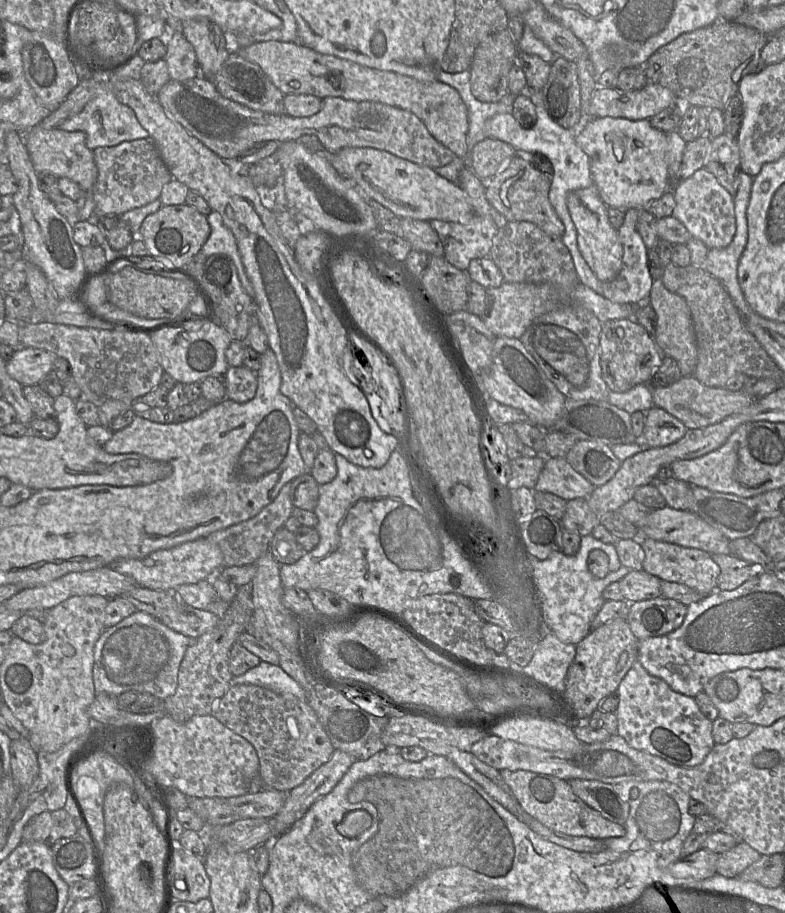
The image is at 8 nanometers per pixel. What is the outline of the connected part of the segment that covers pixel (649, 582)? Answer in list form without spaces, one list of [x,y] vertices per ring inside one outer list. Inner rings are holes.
[[[632,570],[619,581],[619,585],[624,600],[632,603],[660,597],[660,581],[645,570]]]

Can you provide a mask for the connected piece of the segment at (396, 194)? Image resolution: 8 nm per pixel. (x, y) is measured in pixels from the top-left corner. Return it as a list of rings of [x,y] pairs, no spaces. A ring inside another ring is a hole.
[[[346,147],[336,154],[327,154],[327,159],[342,178],[355,184],[364,198],[366,195],[376,200],[399,218],[467,223],[474,216],[473,207],[458,183],[438,175],[435,169],[368,147]]]

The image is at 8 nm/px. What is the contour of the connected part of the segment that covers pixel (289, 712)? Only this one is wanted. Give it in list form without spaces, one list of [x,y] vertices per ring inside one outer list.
[[[251,684],[236,685],[230,687],[217,701],[211,714],[252,744],[259,758],[259,774],[266,786],[282,792],[289,792],[300,785],[315,770],[328,762],[335,751],[312,707],[306,700],[299,700],[291,695],[277,694]]]

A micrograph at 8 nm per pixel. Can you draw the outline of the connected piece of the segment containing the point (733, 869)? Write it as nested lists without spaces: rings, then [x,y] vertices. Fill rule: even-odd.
[[[739,842],[732,849],[719,854],[716,873],[726,878],[739,876],[761,854],[745,842]]]

